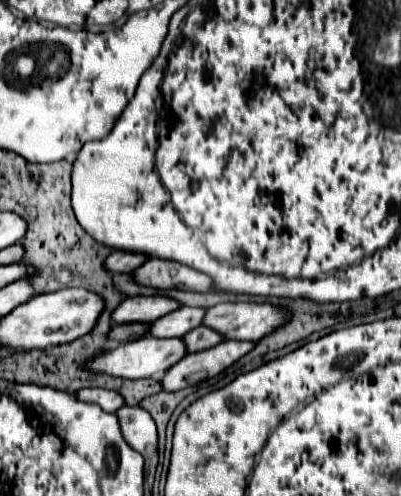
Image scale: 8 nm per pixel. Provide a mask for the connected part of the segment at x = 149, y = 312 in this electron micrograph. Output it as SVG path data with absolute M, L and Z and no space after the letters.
M135 296L121 302L121 306L113 312L113 322L115 324L127 324L127 322L151 324L157 318L177 308L179 308L179 302L167 296Z

